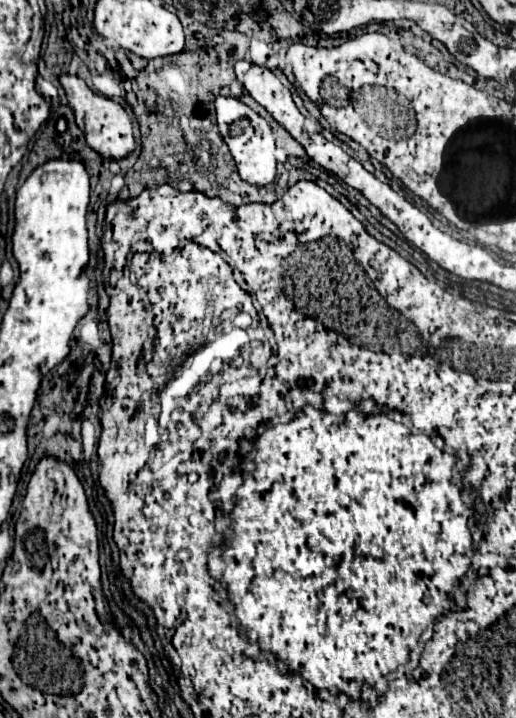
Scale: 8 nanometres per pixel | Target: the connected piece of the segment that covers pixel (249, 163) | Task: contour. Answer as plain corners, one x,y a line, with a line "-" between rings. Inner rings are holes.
219,96
215,100
215,110
217,110
219,132
225,144
229,146
229,152
237,164
241,180
257,188
271,184
277,178
277,160
275,160
275,136
271,132
269,122
233,96

